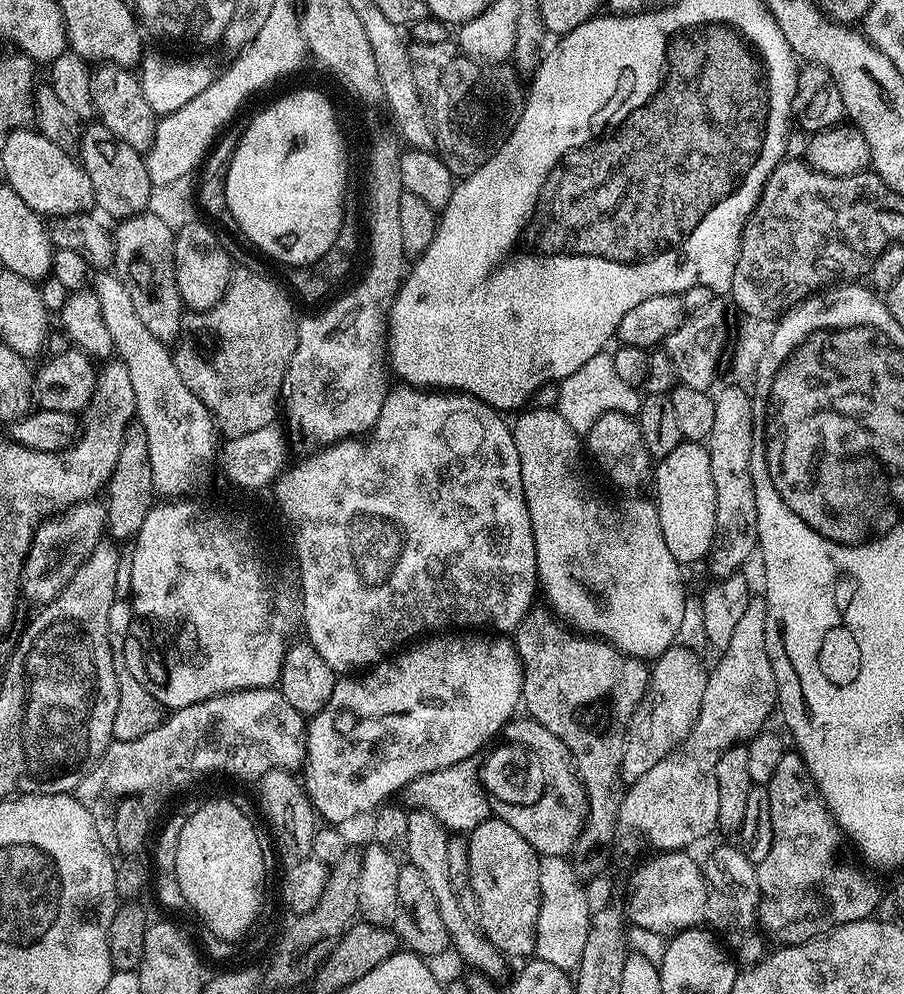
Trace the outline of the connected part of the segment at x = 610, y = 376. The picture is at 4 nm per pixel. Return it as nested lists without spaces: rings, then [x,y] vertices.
[[[606,350],[590,358],[585,366],[568,375],[559,385],[559,398],[555,409],[579,436],[587,435],[590,427],[604,413],[620,412],[634,416],[640,411],[641,393],[622,381],[615,371],[611,353]]]

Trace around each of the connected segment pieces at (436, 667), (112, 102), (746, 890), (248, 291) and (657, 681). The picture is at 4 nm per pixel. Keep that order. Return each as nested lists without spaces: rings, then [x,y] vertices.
[[[432,634],[419,642],[413,643],[411,646],[405,647],[399,654],[381,660],[367,674],[357,676],[348,674],[343,678],[337,679],[334,686],[334,694],[330,694],[330,702],[326,702],[326,706],[322,706],[322,710],[318,715],[311,717],[306,724],[305,758],[302,765],[304,776],[302,775],[302,783],[304,791],[308,793],[310,802],[316,810],[317,817],[329,825],[344,826],[347,820],[354,819],[359,812],[369,811],[368,813],[371,813],[373,810],[381,807],[389,798],[395,797],[392,795],[399,788],[400,791],[407,789],[414,778],[422,778],[422,774],[430,774],[436,770],[454,766],[454,762],[473,759],[477,755],[475,752],[491,736],[499,737],[504,731],[505,724],[517,715],[518,709],[522,704],[520,686],[523,677],[524,672],[520,669],[520,659],[516,653],[515,643],[507,635]]]
[[[101,63],[91,69],[90,94],[95,115],[100,115],[97,116],[99,123],[104,124],[106,130],[111,130],[117,138],[122,138],[122,142],[134,146],[134,150],[146,153],[154,140],[158,117],[154,110],[150,110],[146,94],[142,94],[139,75],[117,64]]]
[[[732,846],[714,849],[702,860],[702,871],[706,888],[704,920],[707,927],[723,941],[727,951],[741,965],[753,966],[760,963],[766,956],[766,936],[760,926],[760,887],[756,865],[740,852],[739,847]]]
[[[237,267],[226,286],[226,294],[214,306],[201,312],[189,311],[180,322],[180,334],[174,341],[172,357],[182,374],[182,382],[206,406],[206,410],[219,431],[231,438],[262,430],[262,426],[273,423],[278,416],[281,403],[280,387],[294,356],[298,334],[298,315],[292,309],[288,296],[272,280],[267,280],[260,272]]]
[[[673,646],[661,656],[655,657],[648,678],[648,692],[638,706],[632,724],[628,727],[628,737],[624,743],[620,779],[630,786],[647,774],[653,766],[658,766],[685,740],[702,710],[702,694],[706,690],[709,669],[700,661],[699,651]]]

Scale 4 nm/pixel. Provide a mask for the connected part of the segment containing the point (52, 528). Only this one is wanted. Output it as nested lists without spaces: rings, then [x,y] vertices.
[[[93,498],[83,500],[80,504],[71,504],[63,512],[57,512],[54,516],[49,516],[47,520],[36,527],[36,533],[32,539],[30,550],[24,559],[24,573],[20,579],[20,587],[23,595],[28,596],[36,603],[36,606],[43,606],[51,603],[53,599],[74,578],[74,574],[90,558],[92,551],[105,539],[108,527],[108,510],[103,503],[99,504],[99,499]]]

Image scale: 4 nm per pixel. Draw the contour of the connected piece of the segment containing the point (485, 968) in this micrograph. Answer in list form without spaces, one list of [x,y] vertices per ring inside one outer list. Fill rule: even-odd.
[[[412,810],[408,812],[408,829],[406,833],[406,860],[407,863],[418,866],[422,870],[430,891],[434,894],[434,902],[438,902],[438,910],[442,913],[442,923],[446,925],[446,934],[451,947],[462,959],[466,960],[471,969],[483,972],[485,976],[500,978],[504,972],[506,957],[499,952],[485,938],[479,927],[474,926],[473,921],[462,914],[462,906],[458,906],[458,898],[454,898],[454,886],[450,886],[450,846],[448,841],[450,833],[447,828],[442,827],[434,814],[423,810]]]

